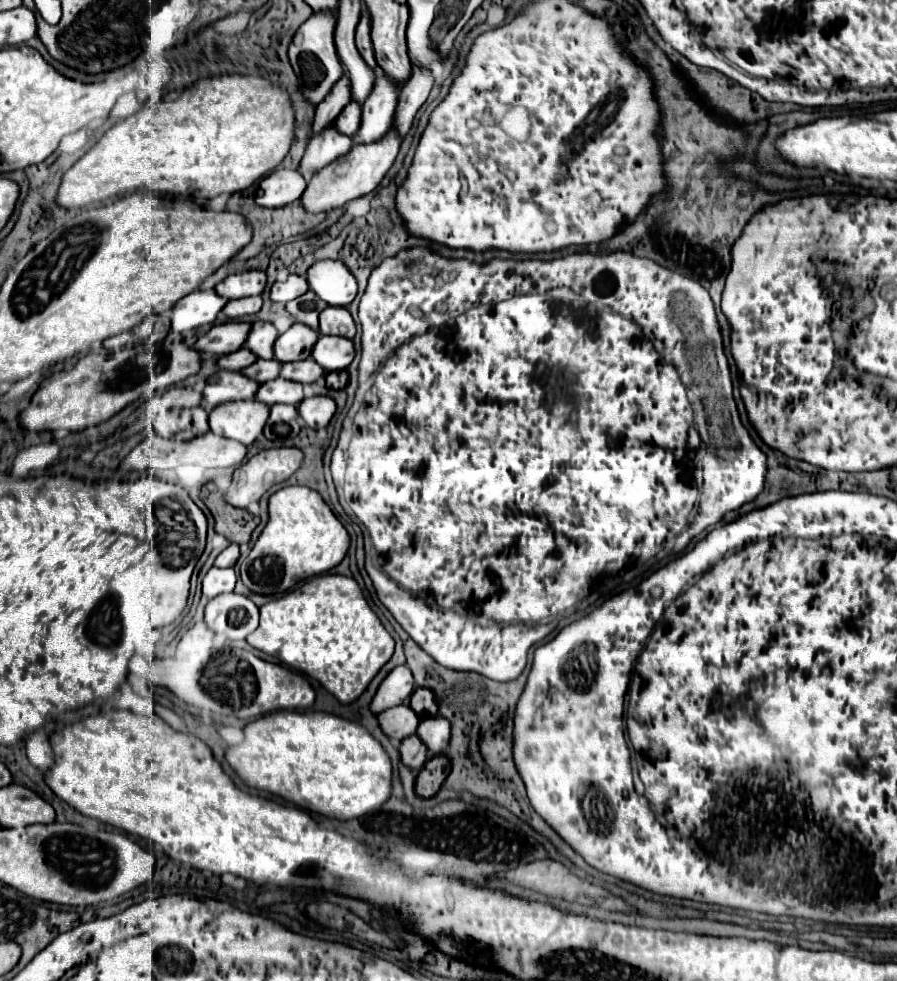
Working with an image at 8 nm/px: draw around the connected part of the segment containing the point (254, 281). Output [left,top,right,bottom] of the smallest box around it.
[216,270,266,300]

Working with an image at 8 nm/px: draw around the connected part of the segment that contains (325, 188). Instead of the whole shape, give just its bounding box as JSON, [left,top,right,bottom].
[300,130,400,214]

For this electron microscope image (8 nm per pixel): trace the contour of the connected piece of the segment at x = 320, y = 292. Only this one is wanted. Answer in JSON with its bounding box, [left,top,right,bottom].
[306,260,358,306]

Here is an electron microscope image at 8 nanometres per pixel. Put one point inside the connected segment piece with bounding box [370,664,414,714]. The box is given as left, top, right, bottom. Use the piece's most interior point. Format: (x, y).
(399, 684)

